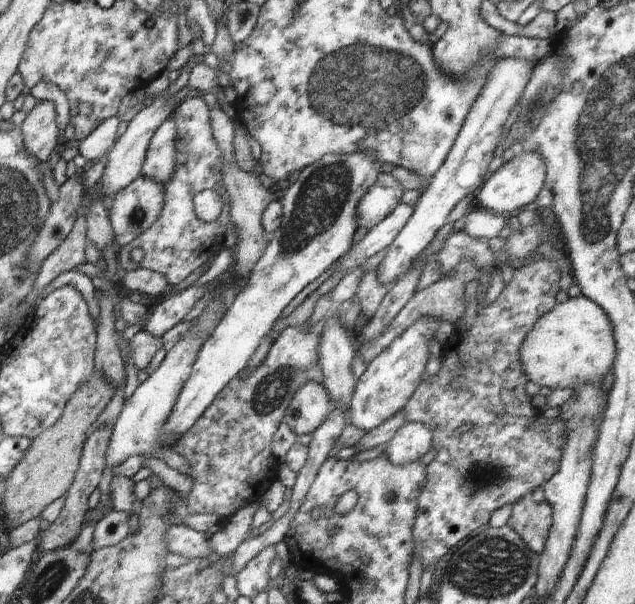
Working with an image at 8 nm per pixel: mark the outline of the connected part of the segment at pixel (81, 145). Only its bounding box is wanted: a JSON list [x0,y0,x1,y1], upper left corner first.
[77,116,120,164]

